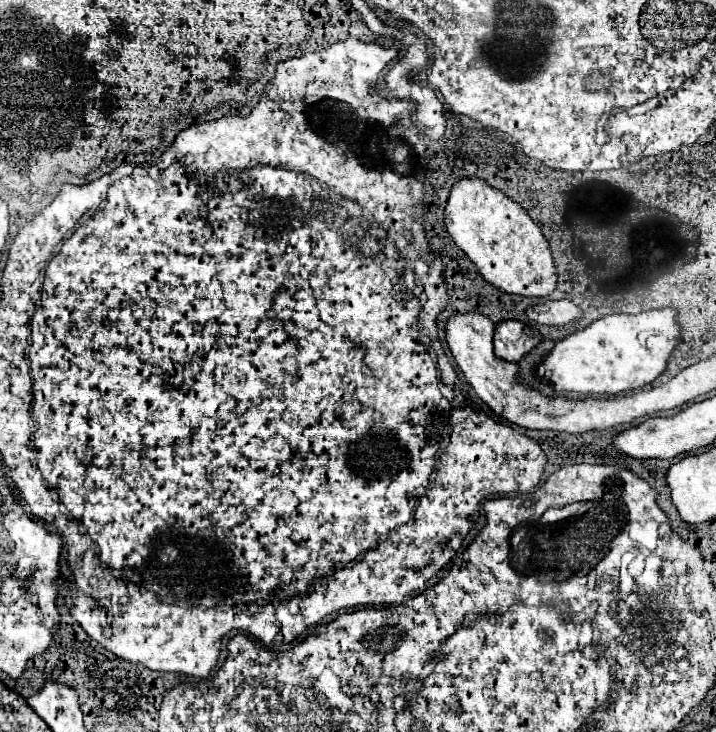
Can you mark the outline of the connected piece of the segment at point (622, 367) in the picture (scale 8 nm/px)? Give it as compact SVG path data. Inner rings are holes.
M648 310L636 316L630 314L612 314L596 320L586 330L578 330L556 344L556 348L546 356L546 360L538 366L538 376L550 376L558 394L582 394L582 396L614 396L630 390L644 388L654 382L668 366L670 356L680 340L680 324L676 322L676 310Z

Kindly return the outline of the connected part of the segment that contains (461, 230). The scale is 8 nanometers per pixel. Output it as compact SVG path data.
M462 178L454 184L444 222L456 246L476 264L482 278L506 294L546 298L556 290L556 268L546 238L526 210L482 180Z

